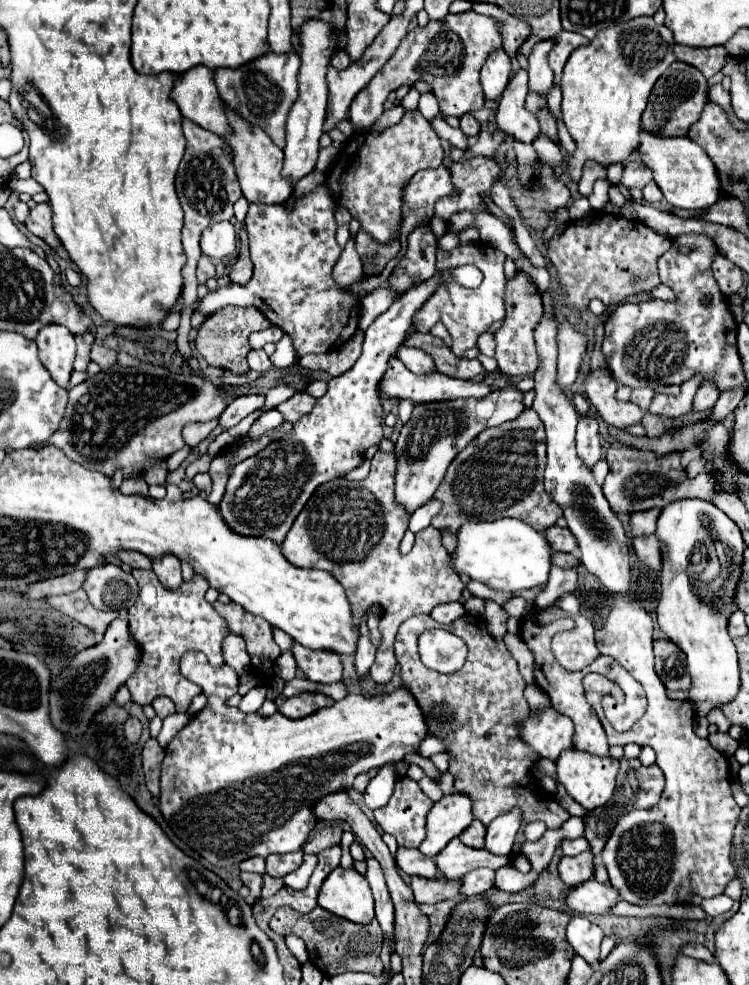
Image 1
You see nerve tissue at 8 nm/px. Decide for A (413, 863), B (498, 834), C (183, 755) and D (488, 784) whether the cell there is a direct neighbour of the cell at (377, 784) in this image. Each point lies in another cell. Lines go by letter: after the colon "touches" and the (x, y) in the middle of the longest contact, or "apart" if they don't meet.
A: apart
B: apart
C: touches (384, 764)
D: apart

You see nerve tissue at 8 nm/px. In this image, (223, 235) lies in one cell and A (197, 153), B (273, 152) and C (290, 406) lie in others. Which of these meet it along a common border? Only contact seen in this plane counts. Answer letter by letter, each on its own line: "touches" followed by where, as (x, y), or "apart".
A: touches (205, 229)
B: apart
C: apart

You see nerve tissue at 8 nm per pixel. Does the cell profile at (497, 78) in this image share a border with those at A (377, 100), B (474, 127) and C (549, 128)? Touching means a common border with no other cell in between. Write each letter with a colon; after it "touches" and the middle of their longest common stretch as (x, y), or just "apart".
A: touches (480, 70)
B: apart
C: apart

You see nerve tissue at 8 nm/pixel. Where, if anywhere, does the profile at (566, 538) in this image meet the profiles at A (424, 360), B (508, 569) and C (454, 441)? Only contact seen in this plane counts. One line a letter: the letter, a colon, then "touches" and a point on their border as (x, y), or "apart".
A: apart
B: touches (548, 542)
C: apart

